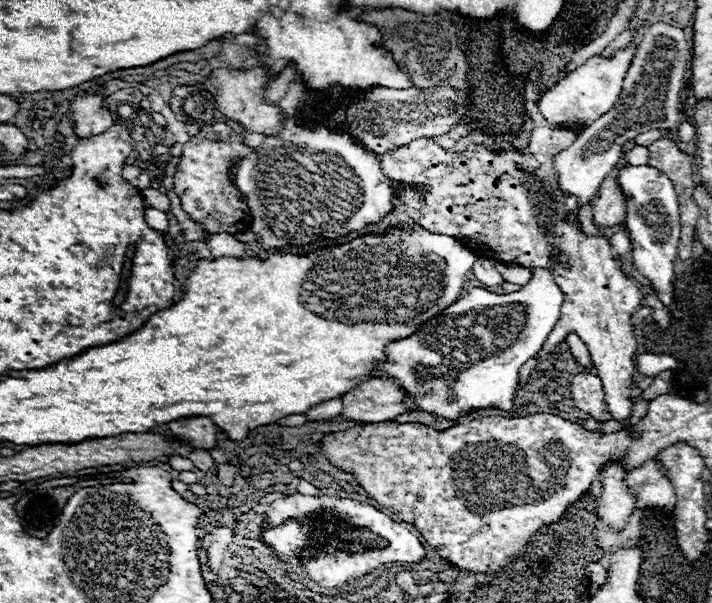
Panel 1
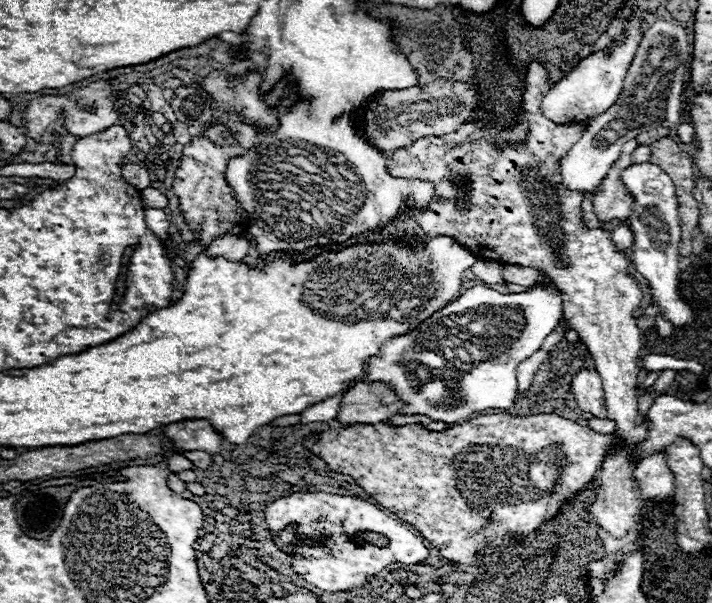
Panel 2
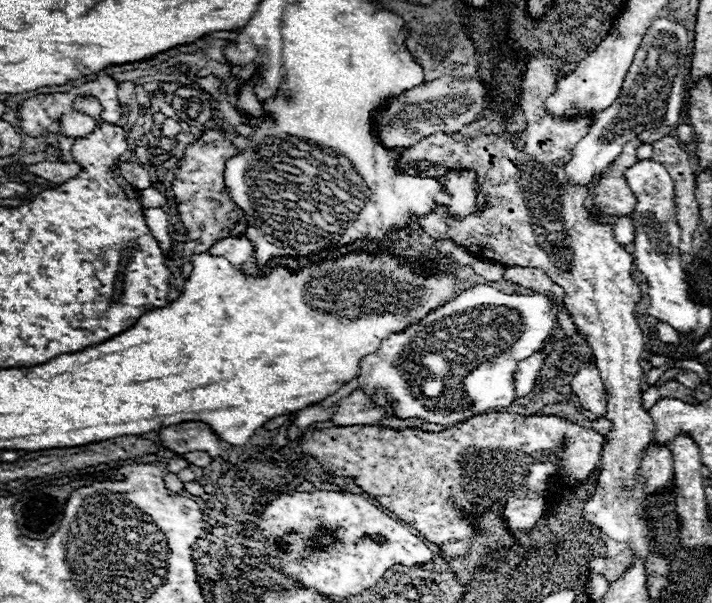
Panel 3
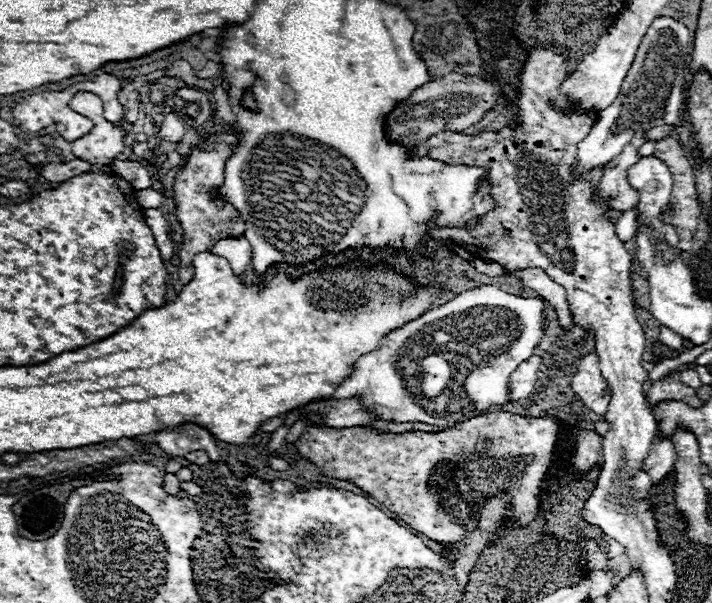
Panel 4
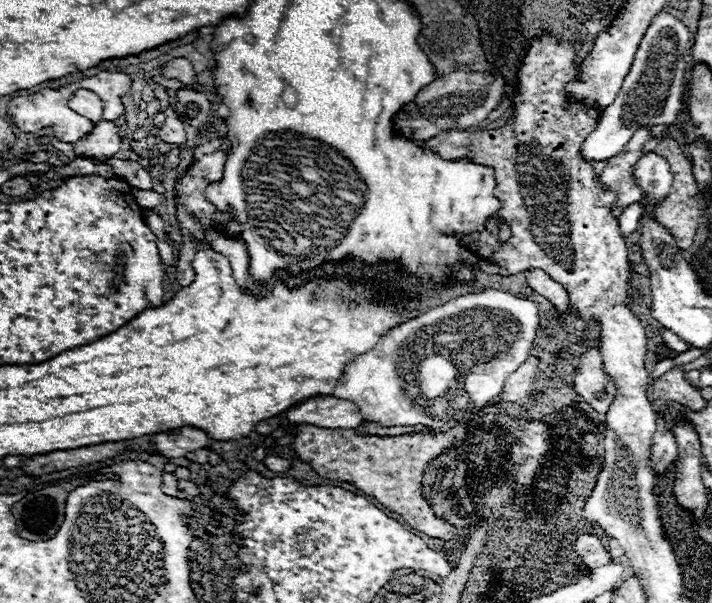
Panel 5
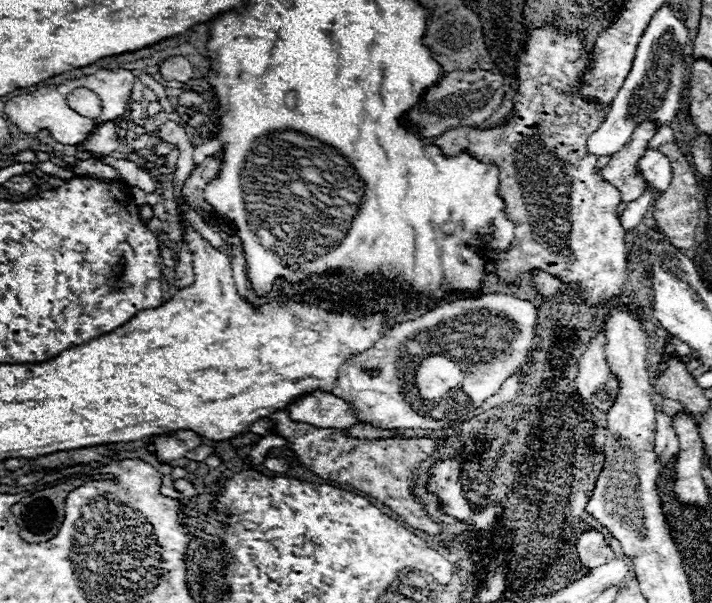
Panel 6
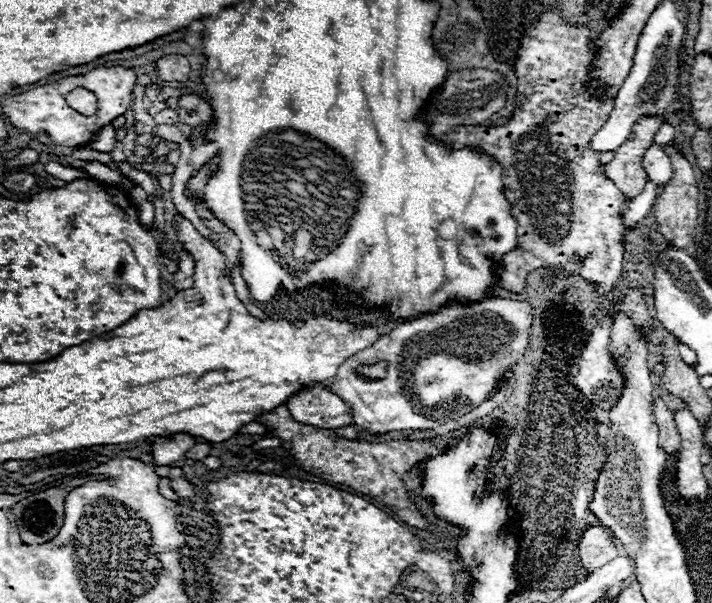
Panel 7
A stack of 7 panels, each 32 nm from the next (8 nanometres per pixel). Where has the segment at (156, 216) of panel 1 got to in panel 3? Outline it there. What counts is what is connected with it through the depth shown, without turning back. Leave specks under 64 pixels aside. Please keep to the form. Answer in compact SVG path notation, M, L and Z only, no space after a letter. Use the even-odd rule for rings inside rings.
M146 208L144 218L146 218L146 224L152 230L154 238L158 240L164 256L170 256L172 240L170 240L170 234L168 234L168 216L162 212L162 208Z

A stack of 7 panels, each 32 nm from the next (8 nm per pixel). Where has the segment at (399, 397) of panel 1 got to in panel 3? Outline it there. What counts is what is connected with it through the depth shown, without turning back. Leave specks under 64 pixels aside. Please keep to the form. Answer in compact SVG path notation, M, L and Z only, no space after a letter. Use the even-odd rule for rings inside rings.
M358 390L336 402L330 422L334 426L362 426L362 424L376 424L382 418L384 412L376 408L372 402L368 402L368 396Z

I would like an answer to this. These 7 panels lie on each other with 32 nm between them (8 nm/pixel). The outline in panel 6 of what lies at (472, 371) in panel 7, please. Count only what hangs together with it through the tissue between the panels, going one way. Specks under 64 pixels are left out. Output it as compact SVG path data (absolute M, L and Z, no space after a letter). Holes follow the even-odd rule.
M482 294L478 298L458 298L458 300L452 300L452 302L446 302L442 306L438 306L436 310L428 310L426 314L422 316L416 316L412 320L406 320L402 324L396 324L394 328L390 328L390 332L382 334L382 338L370 348L370 350L364 350L362 354L356 354L354 358L346 360L340 370L338 370L338 378L336 378L336 384L332 388L332 392L350 402L356 410L356 418L358 422L362 424L372 424L374 428L380 428L380 430L398 430L398 428L424 428L424 430L438 430L442 426L446 426L450 420L460 420L460 416L472 412L474 408L478 408L484 400L488 400L492 394L496 394L502 386L502 382L508 378L508 374L514 374L516 368L520 366L520 362L524 362L528 350L530 350L530 344L532 344L532 338L534 338L534 324L536 324L536 306L526 302L526 300L516 300L514 296L504 296L504 294ZM372 368L380 368L380 376L370 376L366 370L372 370Z

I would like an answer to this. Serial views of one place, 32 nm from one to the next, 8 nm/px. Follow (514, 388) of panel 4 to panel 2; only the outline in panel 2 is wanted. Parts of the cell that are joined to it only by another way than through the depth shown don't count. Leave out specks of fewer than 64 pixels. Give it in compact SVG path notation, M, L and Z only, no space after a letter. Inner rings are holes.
M558 324L558 332L552 332L550 338L544 340L542 348L538 352L520 363L516 373L518 392L525 392L530 388L533 377L539 370L539 366L548 358L552 346L556 342L560 342L562 336L564 336L564 328L562 328L562 324Z

